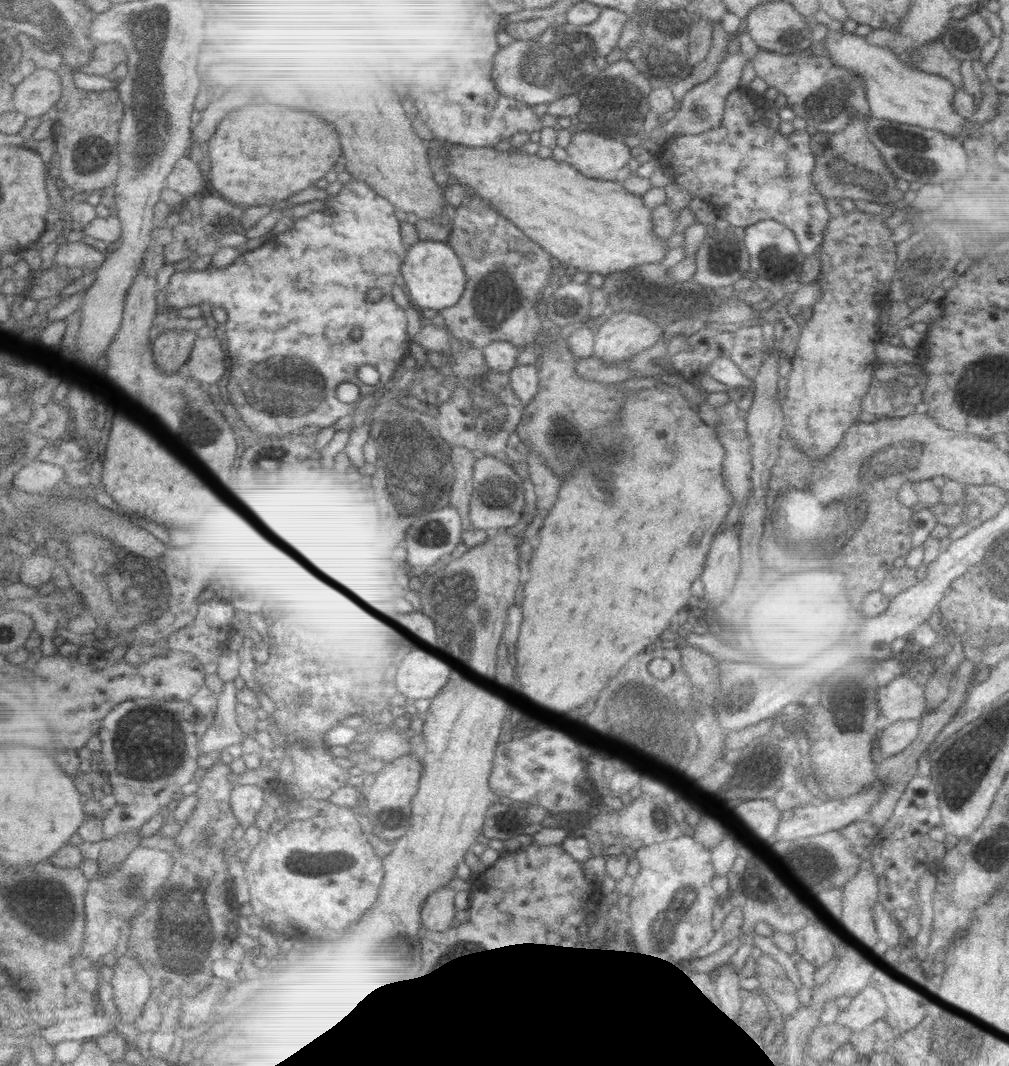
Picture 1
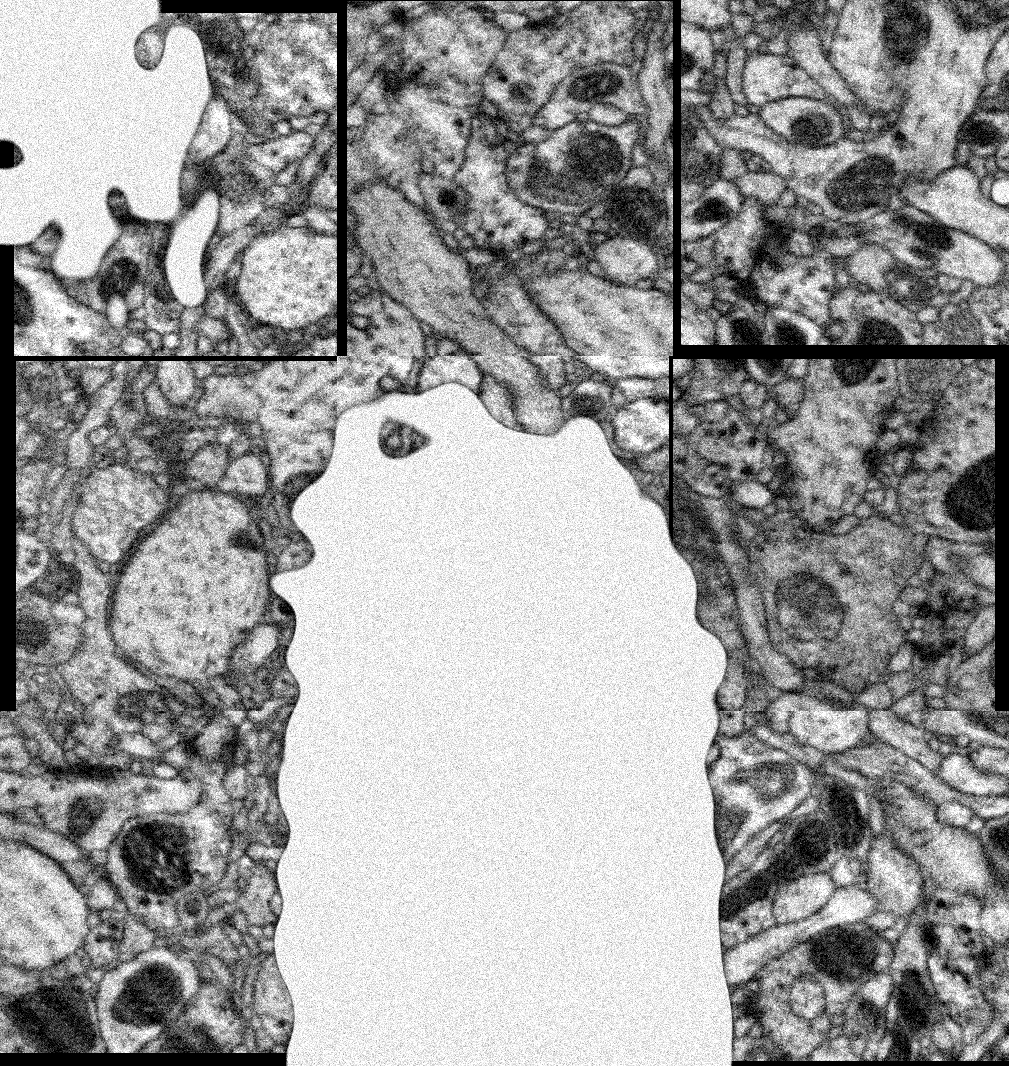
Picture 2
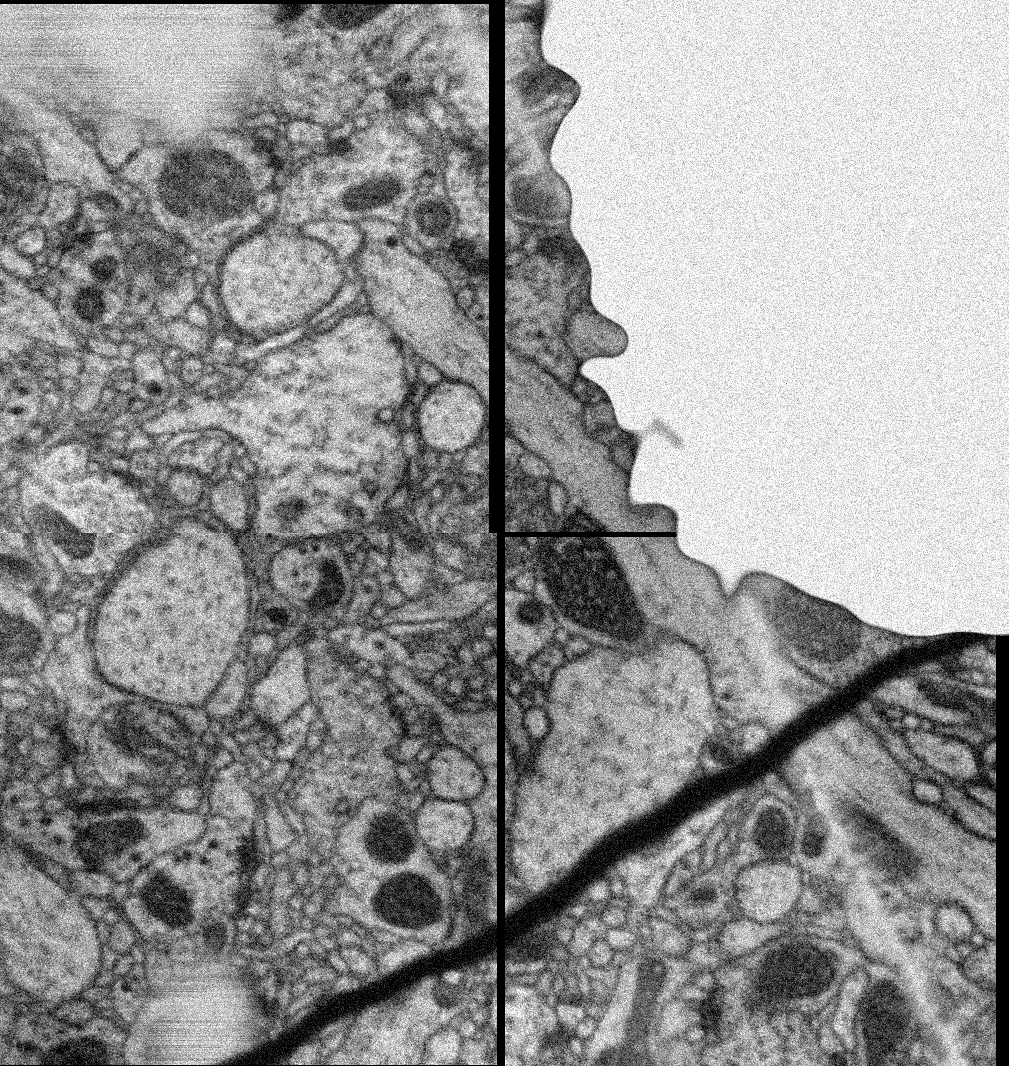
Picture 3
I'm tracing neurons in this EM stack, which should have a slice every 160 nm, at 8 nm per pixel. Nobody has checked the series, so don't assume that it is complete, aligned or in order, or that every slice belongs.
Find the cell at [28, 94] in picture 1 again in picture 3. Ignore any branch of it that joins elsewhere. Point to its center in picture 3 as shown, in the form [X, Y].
[65, 200]

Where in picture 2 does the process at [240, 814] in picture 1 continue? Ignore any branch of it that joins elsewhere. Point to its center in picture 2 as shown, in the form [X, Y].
[256, 899]

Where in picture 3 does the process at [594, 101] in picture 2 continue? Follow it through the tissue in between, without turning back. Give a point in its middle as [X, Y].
[536, 94]

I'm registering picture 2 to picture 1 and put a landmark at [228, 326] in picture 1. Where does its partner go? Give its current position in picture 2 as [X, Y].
[264, 434]

